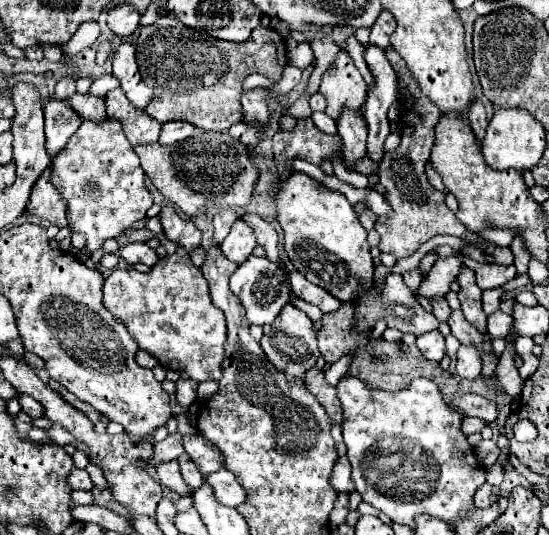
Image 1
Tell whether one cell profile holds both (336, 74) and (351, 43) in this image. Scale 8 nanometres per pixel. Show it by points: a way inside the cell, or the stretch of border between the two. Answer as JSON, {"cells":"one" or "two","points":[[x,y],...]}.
{"cells":"two","points":[[343,50],[347,52],[347,55],[350,55],[354,64],[358,67],[369,89]]}

